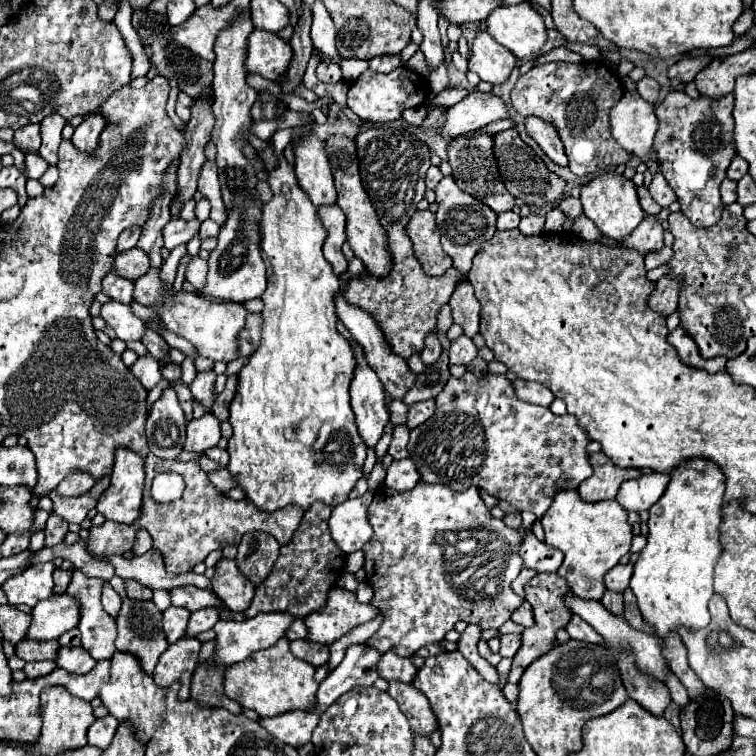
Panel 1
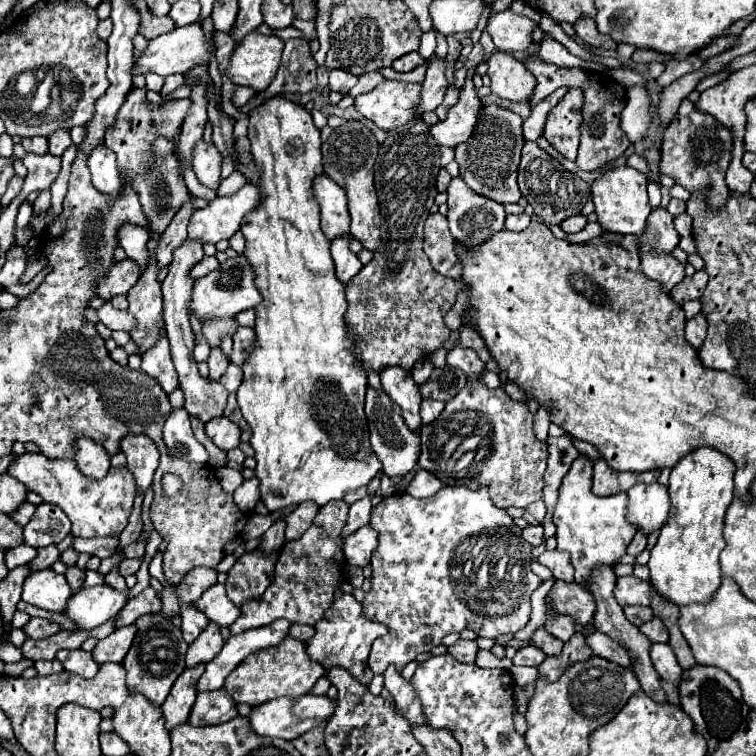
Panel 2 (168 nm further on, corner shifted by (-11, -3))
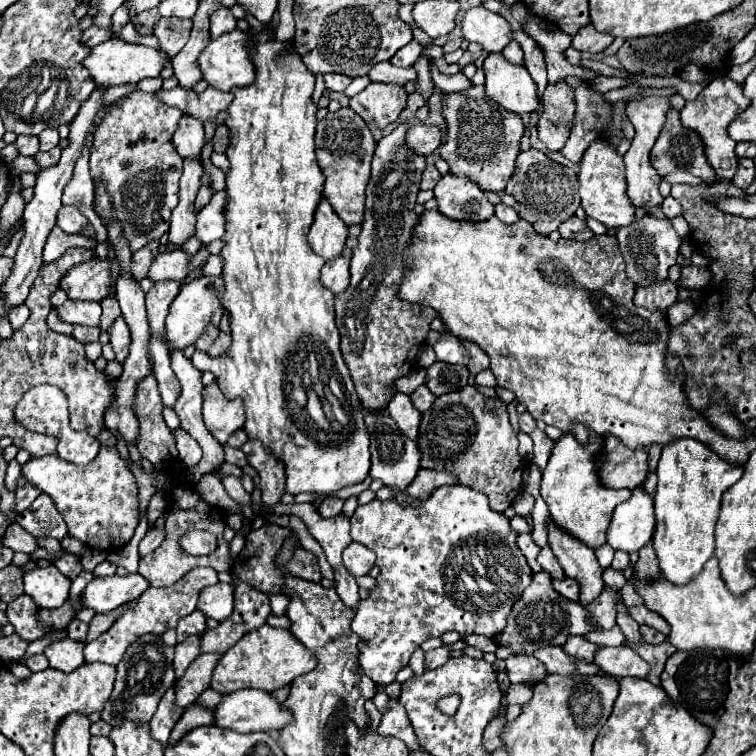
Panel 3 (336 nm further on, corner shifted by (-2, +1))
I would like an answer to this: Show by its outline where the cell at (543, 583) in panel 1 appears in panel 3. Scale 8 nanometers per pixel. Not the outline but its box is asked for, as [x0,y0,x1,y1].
[552,577,580,601]

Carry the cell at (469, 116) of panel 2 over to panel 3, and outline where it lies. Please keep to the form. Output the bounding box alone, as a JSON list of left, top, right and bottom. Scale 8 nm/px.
[406,125,442,155]

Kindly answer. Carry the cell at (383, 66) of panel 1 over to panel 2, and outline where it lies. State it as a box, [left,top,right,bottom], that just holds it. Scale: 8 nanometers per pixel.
[393,51,425,73]

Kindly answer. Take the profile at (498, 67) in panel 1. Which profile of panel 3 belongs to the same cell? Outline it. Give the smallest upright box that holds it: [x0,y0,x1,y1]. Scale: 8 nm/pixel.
[484,53,538,113]

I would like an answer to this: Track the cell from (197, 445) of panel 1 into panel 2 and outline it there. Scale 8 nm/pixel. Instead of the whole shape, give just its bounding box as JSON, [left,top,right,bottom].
[205,417,241,451]

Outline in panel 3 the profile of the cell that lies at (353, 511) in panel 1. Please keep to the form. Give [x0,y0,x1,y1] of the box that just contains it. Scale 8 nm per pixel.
[344,541,374,577]

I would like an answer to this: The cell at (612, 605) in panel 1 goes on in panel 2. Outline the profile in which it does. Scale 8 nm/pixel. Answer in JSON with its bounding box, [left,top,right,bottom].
[625,605,653,625]

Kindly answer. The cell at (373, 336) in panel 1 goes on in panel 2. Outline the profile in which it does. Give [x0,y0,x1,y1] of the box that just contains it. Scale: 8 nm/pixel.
[381,367,421,431]

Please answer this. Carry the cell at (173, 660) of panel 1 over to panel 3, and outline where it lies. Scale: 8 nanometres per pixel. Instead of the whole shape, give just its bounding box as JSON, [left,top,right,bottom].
[150,685,184,745]

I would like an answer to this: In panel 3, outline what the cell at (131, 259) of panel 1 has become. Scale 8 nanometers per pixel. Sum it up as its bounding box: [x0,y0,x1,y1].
[62,259,112,301]

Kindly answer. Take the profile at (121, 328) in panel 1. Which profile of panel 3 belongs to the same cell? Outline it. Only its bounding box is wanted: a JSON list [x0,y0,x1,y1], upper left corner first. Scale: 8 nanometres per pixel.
[58,301,100,325]

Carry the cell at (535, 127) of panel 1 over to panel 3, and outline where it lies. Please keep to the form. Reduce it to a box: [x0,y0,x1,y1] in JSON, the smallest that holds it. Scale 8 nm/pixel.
[538,81,576,151]

